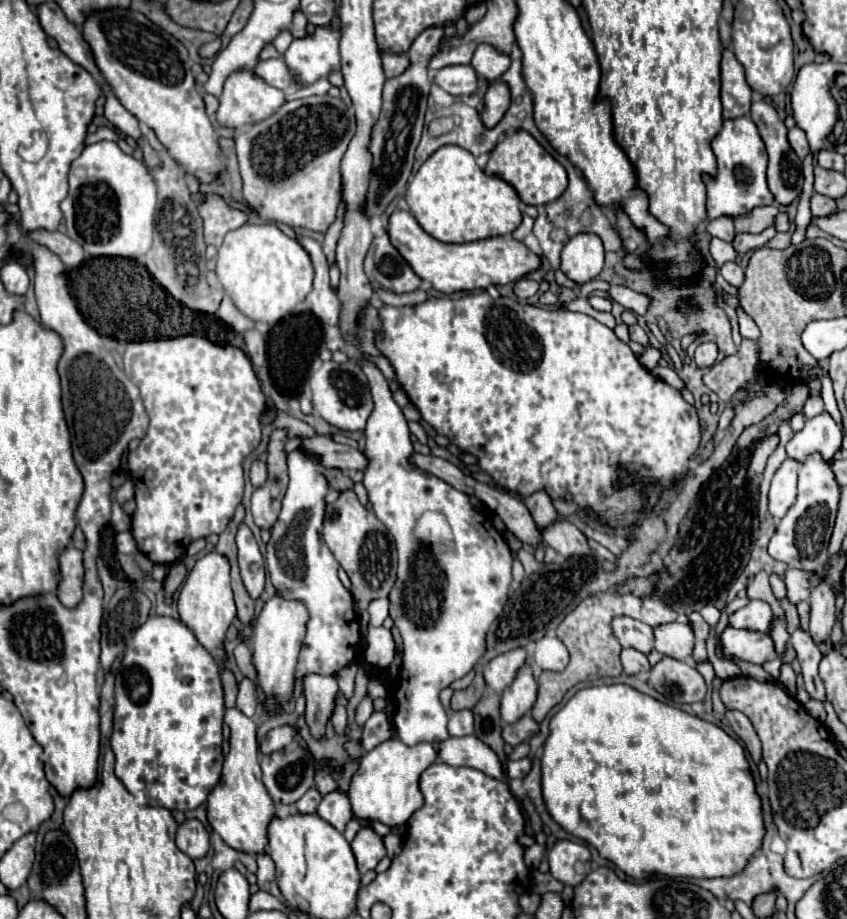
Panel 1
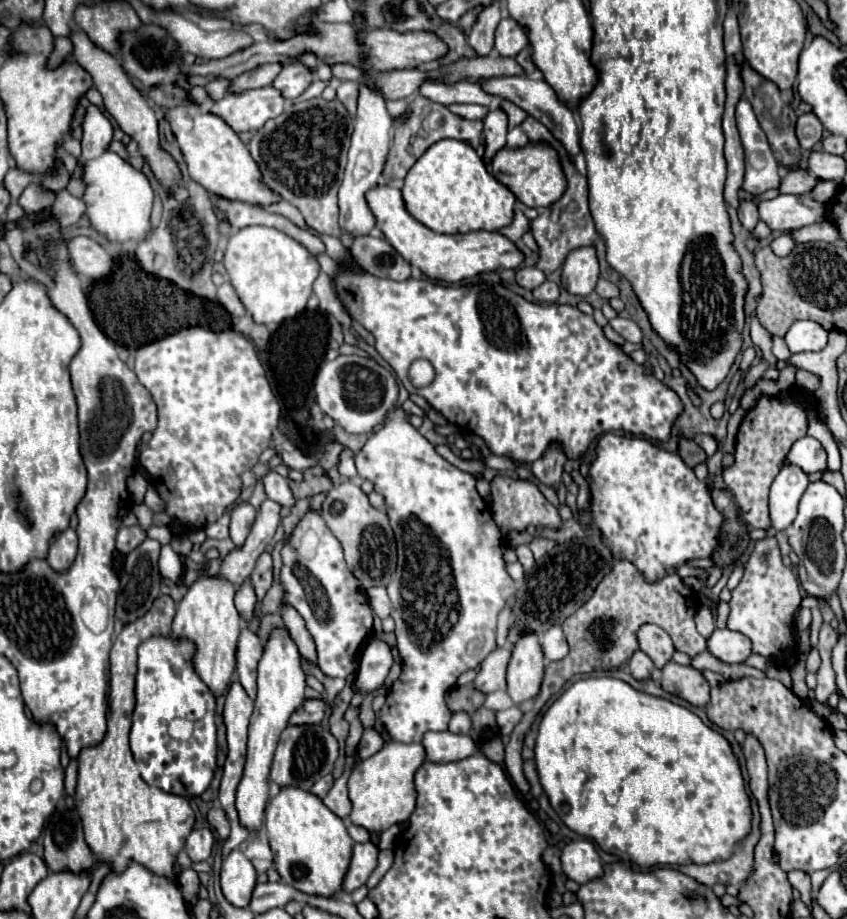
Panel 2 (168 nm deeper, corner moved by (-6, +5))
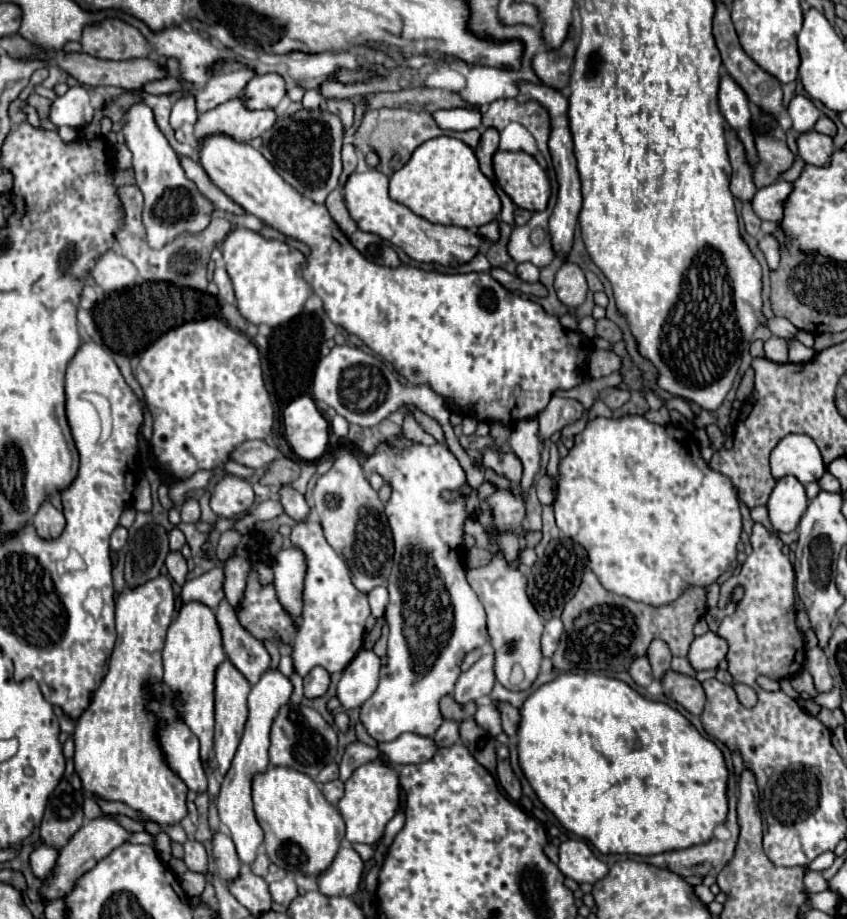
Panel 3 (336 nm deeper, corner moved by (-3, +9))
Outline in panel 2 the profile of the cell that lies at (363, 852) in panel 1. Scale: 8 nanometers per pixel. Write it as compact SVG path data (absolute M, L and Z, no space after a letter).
M356 843L352 849L352 859L350 859L350 867L348 873L344 875L342 881L342 891L344 893L352 893L354 889L362 887L370 873L376 867L376 859L378 859L378 847L374 843Z

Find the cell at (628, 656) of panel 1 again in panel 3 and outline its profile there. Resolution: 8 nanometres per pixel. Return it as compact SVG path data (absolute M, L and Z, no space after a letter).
M637 657L637 659L633 659L633 663L631 663L631 667L629 667L629 675L633 677L633 681L635 681L637 685L647 687L647 685L653 681L651 665L649 665L647 657Z

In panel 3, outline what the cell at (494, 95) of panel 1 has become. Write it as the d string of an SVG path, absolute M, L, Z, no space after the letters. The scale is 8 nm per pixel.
M487 129L483 135L481 135L481 141L479 141L479 147L477 147L477 159L479 159L479 165L481 165L481 171L493 181L495 175L493 175L493 169L491 169L491 157L493 153L497 151L499 147L499 131L497 129Z

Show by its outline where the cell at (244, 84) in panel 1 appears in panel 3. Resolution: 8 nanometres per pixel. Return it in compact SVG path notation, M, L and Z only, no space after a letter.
M233 97L199 115L195 123L195 139L199 141L213 133L225 133L237 141L249 141L271 129L275 119L277 115L273 109L245 109L245 101Z

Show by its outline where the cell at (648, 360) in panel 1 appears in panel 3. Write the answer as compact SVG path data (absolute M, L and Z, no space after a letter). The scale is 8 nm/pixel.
M595 349L589 357L589 365L587 365L587 373L593 377L593 379L599 379L599 377L605 377L605 375L611 375L615 371L619 371L623 365L621 357L615 355L613 351L605 351L605 349Z

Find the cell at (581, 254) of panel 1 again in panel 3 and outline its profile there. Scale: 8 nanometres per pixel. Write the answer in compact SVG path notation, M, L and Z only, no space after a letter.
M565 261L555 275L555 291L561 303L567 307L579 307L587 295L587 279L577 263Z

